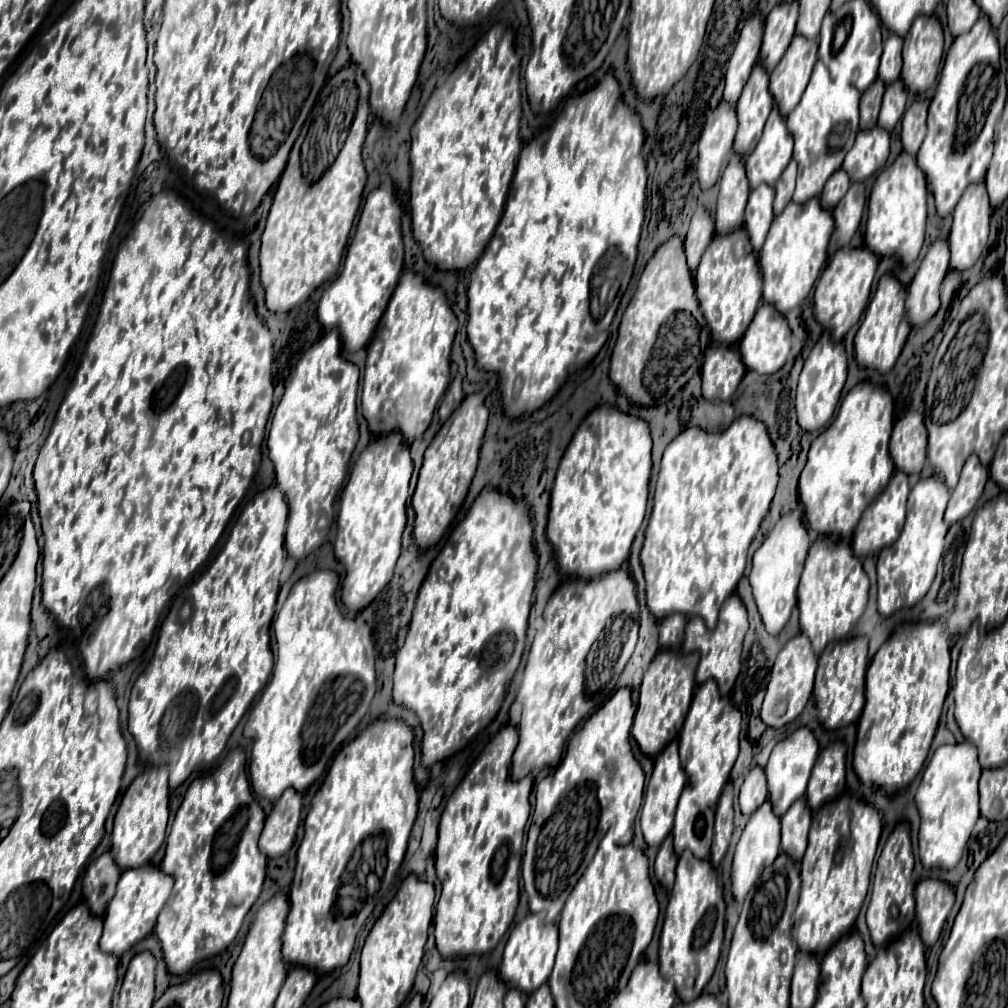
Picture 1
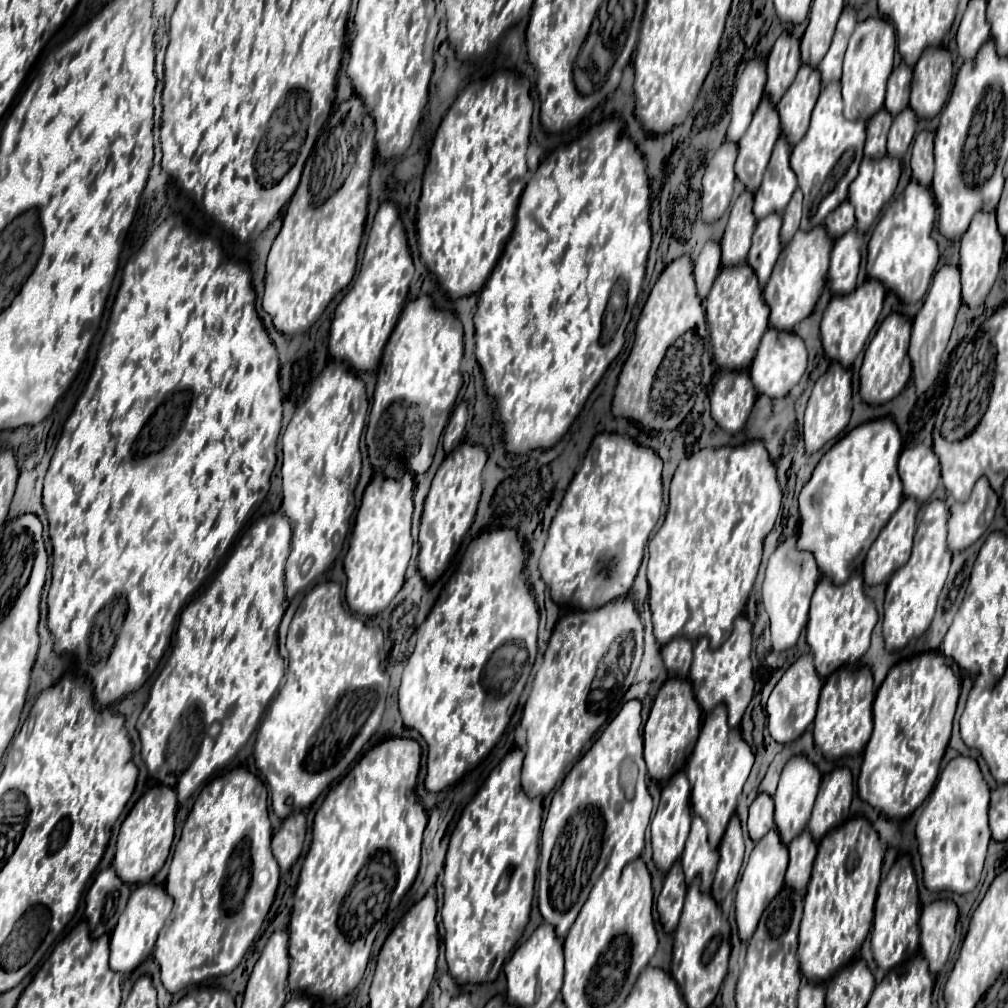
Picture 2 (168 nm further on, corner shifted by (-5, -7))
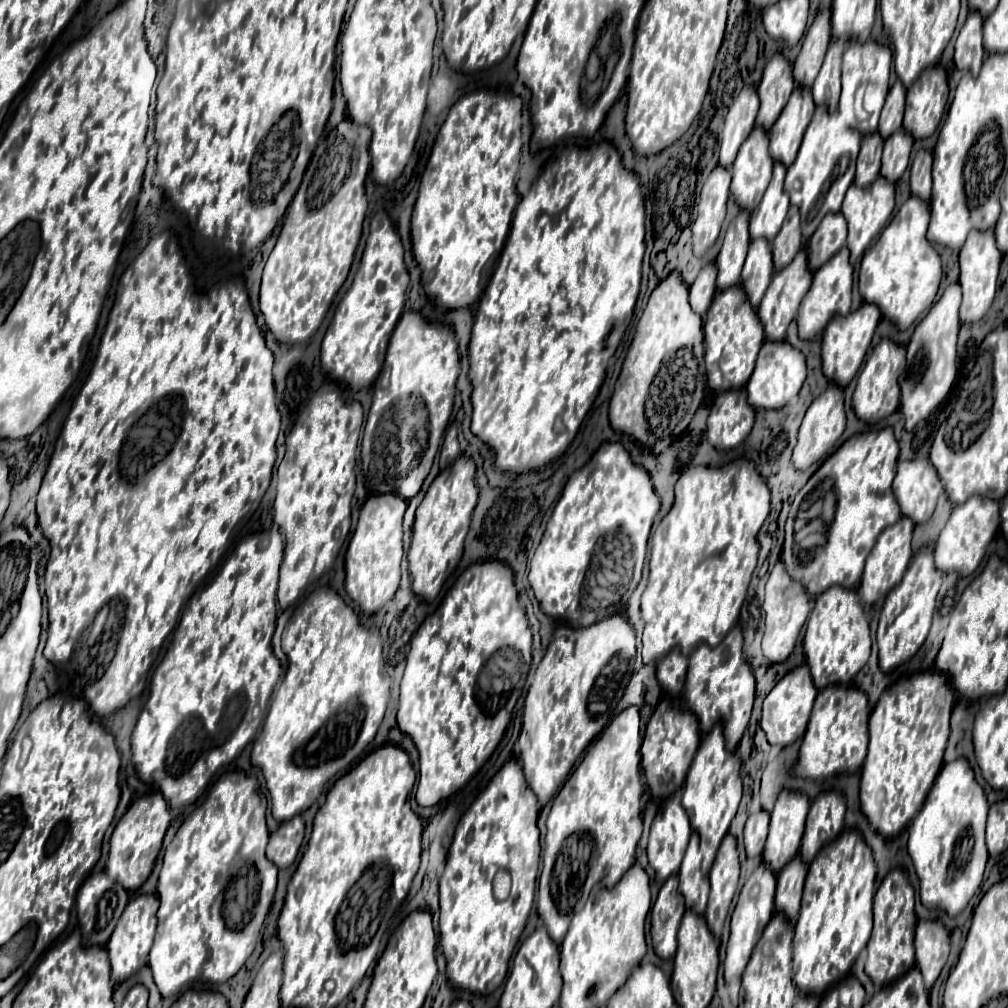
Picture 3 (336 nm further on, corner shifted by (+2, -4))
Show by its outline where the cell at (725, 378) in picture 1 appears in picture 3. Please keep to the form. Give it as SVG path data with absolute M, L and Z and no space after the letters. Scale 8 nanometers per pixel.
M726 391L718 393L708 417L708 441L718 451L730 451L746 441L754 425L754 407L748 405L746 393Z

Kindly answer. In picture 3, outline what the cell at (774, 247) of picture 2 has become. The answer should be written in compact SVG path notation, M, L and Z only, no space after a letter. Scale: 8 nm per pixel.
M766 239L752 241L744 269L742 269L742 289L746 291L750 305L754 309L758 309L758 303L762 301L762 295L766 293L772 273L774 273L774 263L772 263L770 243Z

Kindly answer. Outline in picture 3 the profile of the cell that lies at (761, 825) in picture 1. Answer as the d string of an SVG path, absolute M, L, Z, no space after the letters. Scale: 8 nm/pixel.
M762 863L752 877L746 881L746 885L740 891L736 909L732 913L732 923L730 923L730 939L728 939L728 949L726 949L726 961L724 961L724 977L726 983L730 983L734 977L742 977L746 963L750 961L750 955L762 937L762 931L766 929L766 923L772 919L774 911L774 891L776 891L776 875Z

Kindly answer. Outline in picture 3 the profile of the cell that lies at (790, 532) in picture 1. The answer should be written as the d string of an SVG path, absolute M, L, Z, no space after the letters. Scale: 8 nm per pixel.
M778 561L770 573L770 579L766 583L766 599L764 599L764 613L766 613L766 627L764 627L764 639L762 639L762 651L768 657L770 663L784 663L790 653L794 651L798 633L802 625L806 623L806 617L810 613L810 595L806 589L798 583L792 581L790 575L786 573L782 561Z

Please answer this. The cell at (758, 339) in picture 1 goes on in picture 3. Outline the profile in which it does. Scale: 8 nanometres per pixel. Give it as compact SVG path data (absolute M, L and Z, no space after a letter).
M766 341L758 353L756 369L746 385L750 405L756 411L758 409L782 409L784 405L788 405L792 397L800 393L804 379L806 379L804 355L798 349L794 349L788 341L778 341L778 343Z

